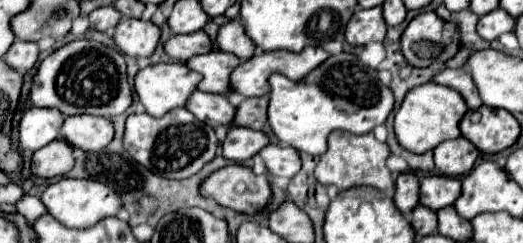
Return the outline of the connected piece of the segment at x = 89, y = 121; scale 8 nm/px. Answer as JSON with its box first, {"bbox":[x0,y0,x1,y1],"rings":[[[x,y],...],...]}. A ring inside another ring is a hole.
{"bbox":[62,115,114,151],"rings":[[[94,115],[66,117],[62,125],[62,137],[82,151],[100,151],[114,137],[114,125],[110,119]]]}

